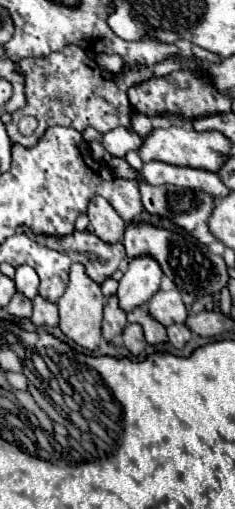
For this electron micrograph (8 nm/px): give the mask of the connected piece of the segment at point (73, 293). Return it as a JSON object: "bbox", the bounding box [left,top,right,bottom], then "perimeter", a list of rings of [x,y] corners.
{"bbox":[57,264,105,352],"perimeter":[[[81,264],[71,266],[71,280],[65,290],[65,294],[59,298],[57,308],[59,308],[59,328],[61,332],[73,340],[77,346],[87,348],[89,352],[99,350],[101,342],[101,320],[103,320],[103,304],[105,298],[101,294],[101,286],[95,284],[87,274]]]}

